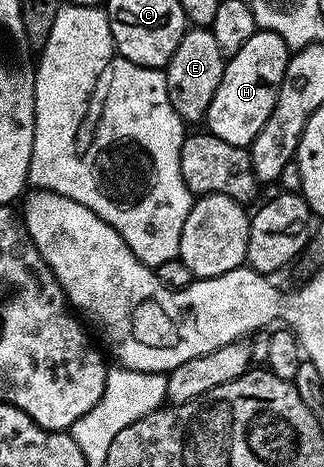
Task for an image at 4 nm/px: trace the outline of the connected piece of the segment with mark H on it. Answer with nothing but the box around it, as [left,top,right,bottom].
[205,31,291,149]

